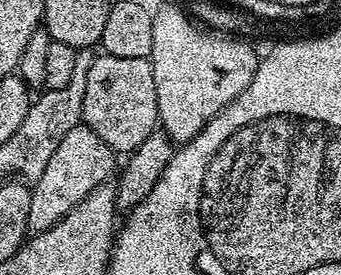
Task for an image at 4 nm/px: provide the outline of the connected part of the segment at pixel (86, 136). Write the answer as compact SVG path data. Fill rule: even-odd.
M83 123L75 125L62 138L62 143L58 143L50 164L46 166L46 171L42 171L42 179L31 186L29 230L33 234L41 233L70 215L70 211L74 211L74 207L82 203L86 196L109 180L108 176L112 172L112 176L117 172L118 164L115 160L117 158L112 148L102 143L102 139L94 135L94 131L90 131Z

